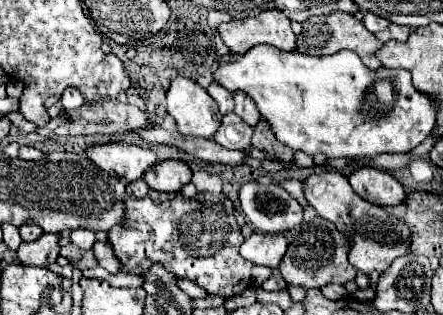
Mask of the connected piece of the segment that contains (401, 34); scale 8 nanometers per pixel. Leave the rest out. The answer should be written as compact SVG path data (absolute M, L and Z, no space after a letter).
M391 24L385 32L377 32L375 36L377 36L381 42L387 42L387 40L399 40L399 42L405 42L409 34L411 34L411 30L409 30L407 26L397 26L397 24Z

